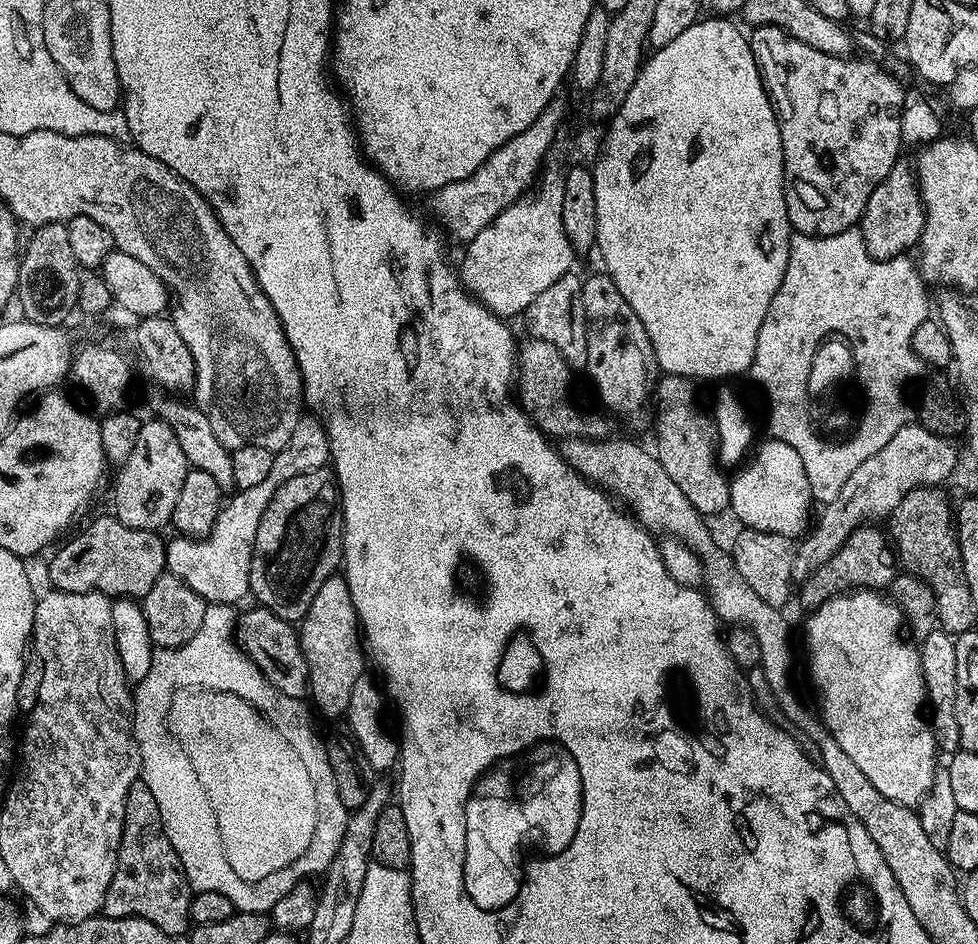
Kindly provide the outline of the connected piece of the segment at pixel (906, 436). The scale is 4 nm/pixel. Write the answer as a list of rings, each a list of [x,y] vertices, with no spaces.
[[[914,422],[898,430],[878,453],[866,458],[850,474],[834,501],[823,507],[824,512],[818,524],[814,524],[809,531],[810,537],[795,549],[791,564],[793,581],[803,582],[814,569],[828,561],[856,528],[875,521],[872,520],[874,518],[887,517],[910,490],[926,485],[941,485],[941,481],[953,472],[958,462],[958,450],[954,442],[951,437],[934,434]]]

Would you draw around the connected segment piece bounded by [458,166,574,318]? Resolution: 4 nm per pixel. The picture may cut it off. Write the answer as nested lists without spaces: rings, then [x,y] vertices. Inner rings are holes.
[[[547,167],[535,192],[536,196],[525,194],[504,208],[490,226],[467,241],[464,261],[458,264],[460,283],[501,318],[527,313],[530,302],[534,302],[542,290],[554,286],[558,278],[573,271],[574,249],[562,226],[564,172]]]

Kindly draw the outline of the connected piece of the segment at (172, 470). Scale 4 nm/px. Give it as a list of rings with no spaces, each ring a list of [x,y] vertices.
[[[159,418],[151,419],[141,423],[138,434],[132,440],[132,449],[123,461],[124,469],[116,476],[114,515],[131,528],[160,530],[163,524],[171,521],[190,465],[171,426]]]

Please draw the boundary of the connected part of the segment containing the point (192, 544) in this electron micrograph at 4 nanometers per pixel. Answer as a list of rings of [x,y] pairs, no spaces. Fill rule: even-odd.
[[[301,415],[298,426],[294,426],[294,434],[290,434],[290,442],[286,442],[284,449],[275,453],[270,474],[266,474],[266,478],[263,482],[258,482],[258,486],[239,489],[235,493],[237,496],[221,507],[208,536],[193,538],[177,535],[176,540],[167,541],[167,571],[186,582],[186,586],[190,586],[190,590],[197,592],[208,604],[235,605],[236,600],[247,597],[252,543],[258,534],[258,522],[262,522],[262,514],[270,498],[274,498],[274,494],[290,478],[325,467],[329,460],[327,427],[315,415]]]

